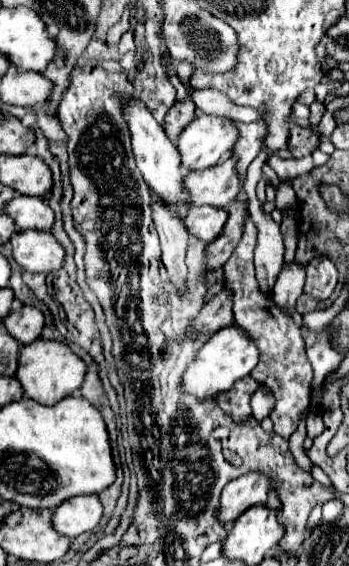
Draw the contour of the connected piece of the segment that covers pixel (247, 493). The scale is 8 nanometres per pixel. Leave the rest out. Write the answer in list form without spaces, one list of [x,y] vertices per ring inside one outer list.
[[[249,472],[229,482],[221,492],[221,504],[217,508],[219,524],[229,528],[235,522],[235,518],[239,518],[247,508],[265,504],[269,488],[271,480],[257,472]]]

